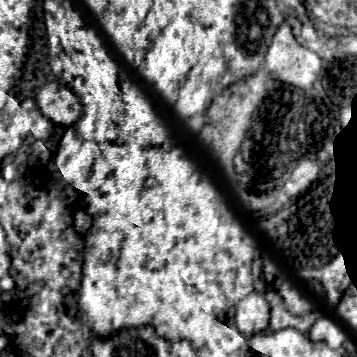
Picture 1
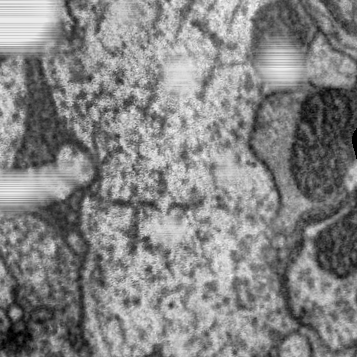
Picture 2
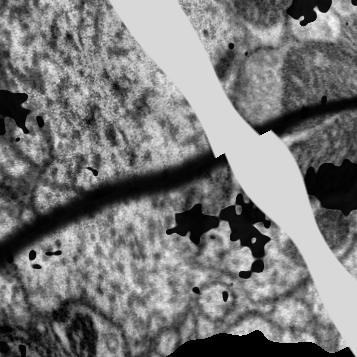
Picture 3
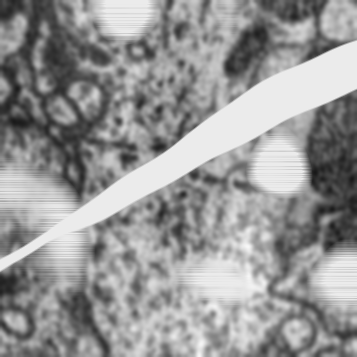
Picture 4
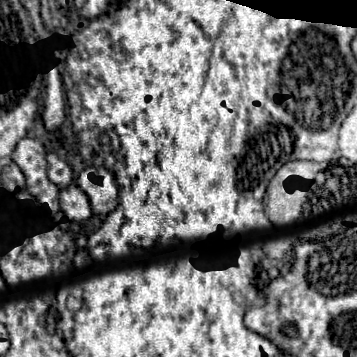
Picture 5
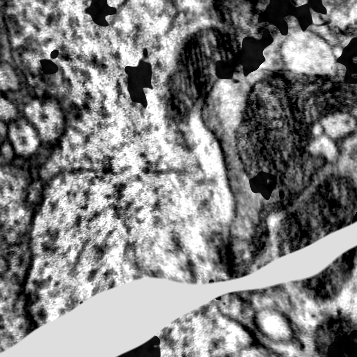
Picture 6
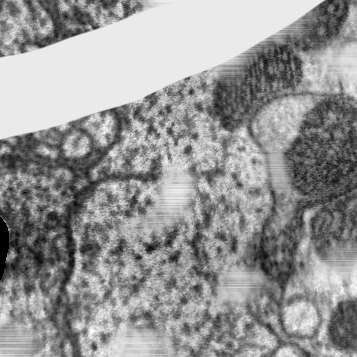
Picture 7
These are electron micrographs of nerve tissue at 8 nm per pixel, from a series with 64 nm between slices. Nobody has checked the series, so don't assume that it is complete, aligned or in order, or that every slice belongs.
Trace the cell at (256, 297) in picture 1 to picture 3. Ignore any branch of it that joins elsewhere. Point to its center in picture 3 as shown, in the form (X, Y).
(215, 298)

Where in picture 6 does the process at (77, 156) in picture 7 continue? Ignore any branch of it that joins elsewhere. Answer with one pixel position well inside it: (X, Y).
(24, 137)

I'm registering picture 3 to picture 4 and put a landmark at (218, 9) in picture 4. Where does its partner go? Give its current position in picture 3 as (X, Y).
(195, 12)

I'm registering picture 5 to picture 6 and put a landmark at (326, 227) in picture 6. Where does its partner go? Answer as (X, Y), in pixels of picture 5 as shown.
(356, 260)

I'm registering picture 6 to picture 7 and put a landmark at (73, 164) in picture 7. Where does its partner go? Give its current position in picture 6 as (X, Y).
(25, 159)

